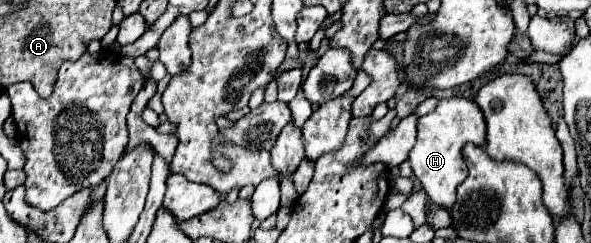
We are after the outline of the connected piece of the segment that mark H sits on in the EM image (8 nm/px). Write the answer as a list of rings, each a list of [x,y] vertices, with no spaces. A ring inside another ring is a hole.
[[[459,96],[443,98],[433,112],[419,118],[417,144],[411,148],[407,160],[433,204],[449,208],[455,202],[455,190],[467,178],[467,166],[461,156],[461,148],[467,142],[477,146],[485,144],[485,118],[473,100]]]

